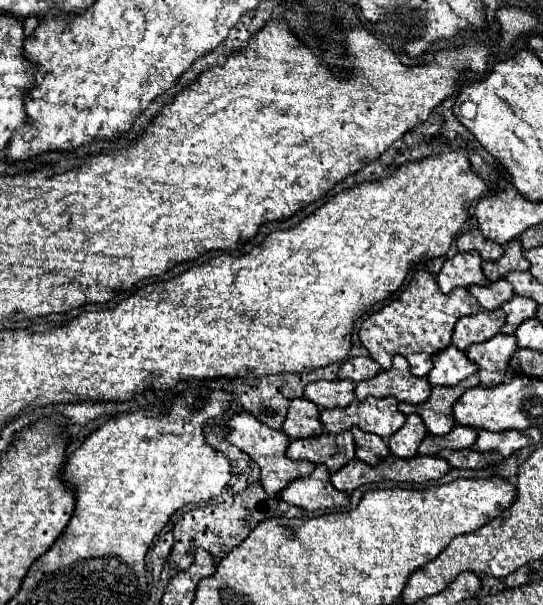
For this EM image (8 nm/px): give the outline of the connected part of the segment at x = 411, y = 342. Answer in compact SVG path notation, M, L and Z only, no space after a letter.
M417 271L409 281L409 287L395 301L387 303L363 321L359 339L367 347L371 359L377 361L383 369L389 369L393 355L399 353L409 361L413 375L425 377L433 369L433 355L451 345L455 323L463 315L475 315L477 311L479 303L469 293L469 289L453 289L453 293L445 295L441 293L433 275L427 271Z

